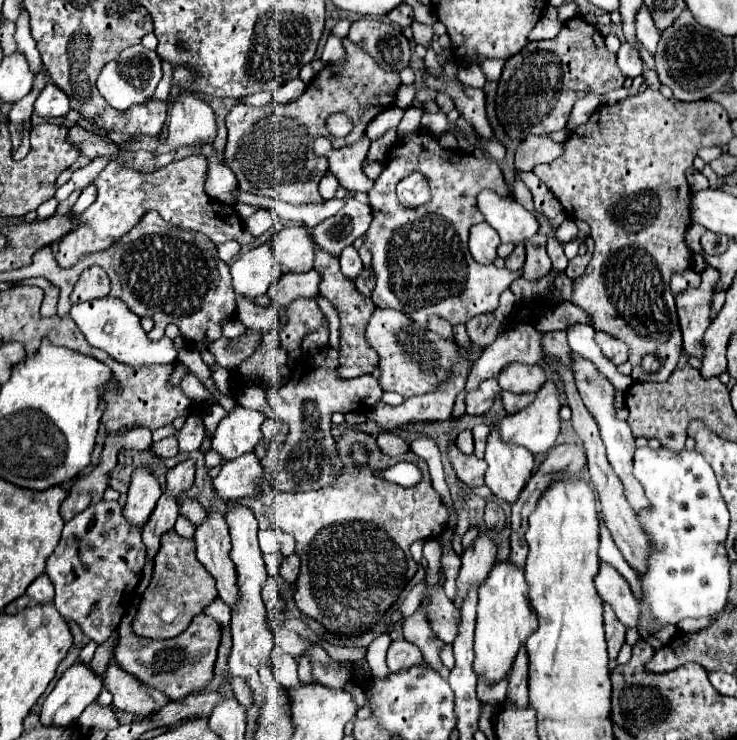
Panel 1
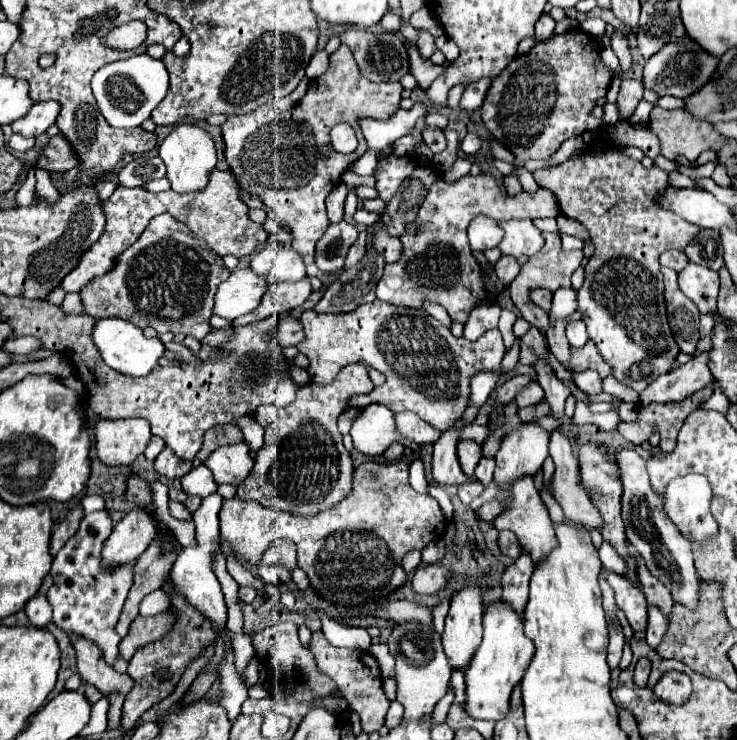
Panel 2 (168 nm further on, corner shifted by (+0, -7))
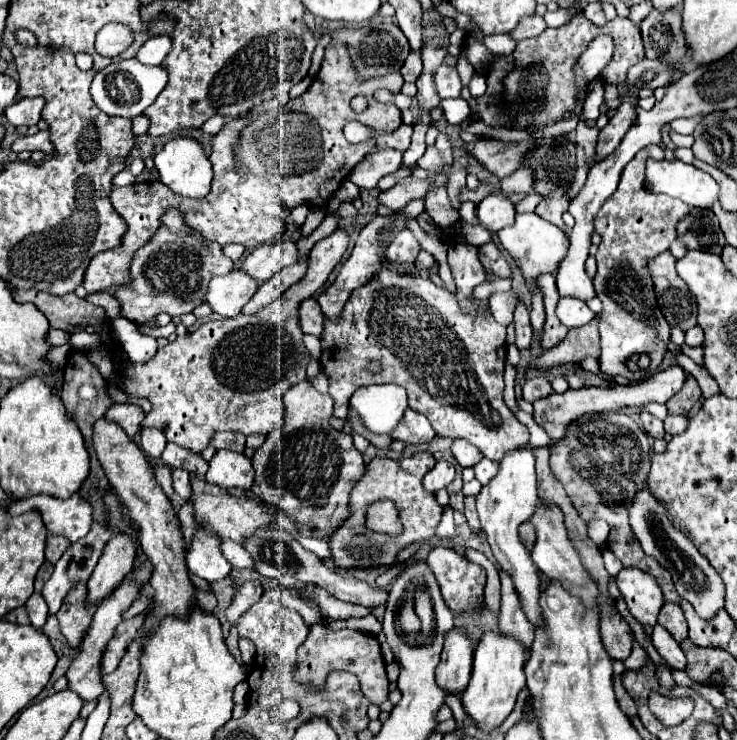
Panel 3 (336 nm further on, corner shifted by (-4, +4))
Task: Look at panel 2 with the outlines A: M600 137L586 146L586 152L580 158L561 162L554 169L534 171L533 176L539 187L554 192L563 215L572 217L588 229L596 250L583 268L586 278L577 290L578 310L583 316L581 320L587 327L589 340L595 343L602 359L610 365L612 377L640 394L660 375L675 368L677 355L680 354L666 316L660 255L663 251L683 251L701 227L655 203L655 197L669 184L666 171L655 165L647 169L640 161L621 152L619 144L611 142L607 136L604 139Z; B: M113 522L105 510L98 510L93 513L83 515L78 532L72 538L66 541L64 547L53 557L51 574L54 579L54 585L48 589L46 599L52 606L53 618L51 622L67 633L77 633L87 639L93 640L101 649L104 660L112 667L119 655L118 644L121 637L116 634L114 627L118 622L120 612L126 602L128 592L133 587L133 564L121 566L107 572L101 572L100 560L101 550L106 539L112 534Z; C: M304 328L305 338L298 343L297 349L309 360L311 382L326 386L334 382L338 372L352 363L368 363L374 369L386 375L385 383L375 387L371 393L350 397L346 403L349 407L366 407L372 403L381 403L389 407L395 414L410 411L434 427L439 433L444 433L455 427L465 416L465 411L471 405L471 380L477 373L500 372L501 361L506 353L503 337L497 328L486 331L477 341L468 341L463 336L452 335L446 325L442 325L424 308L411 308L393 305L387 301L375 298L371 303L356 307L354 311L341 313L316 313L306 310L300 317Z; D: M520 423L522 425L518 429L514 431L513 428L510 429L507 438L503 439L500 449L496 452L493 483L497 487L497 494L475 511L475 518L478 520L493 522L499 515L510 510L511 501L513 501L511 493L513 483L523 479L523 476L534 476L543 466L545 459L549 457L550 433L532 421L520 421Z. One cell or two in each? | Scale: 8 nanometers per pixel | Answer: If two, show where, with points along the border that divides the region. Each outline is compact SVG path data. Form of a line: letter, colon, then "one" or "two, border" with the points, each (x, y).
A: one
B: one
C: one
D: one

